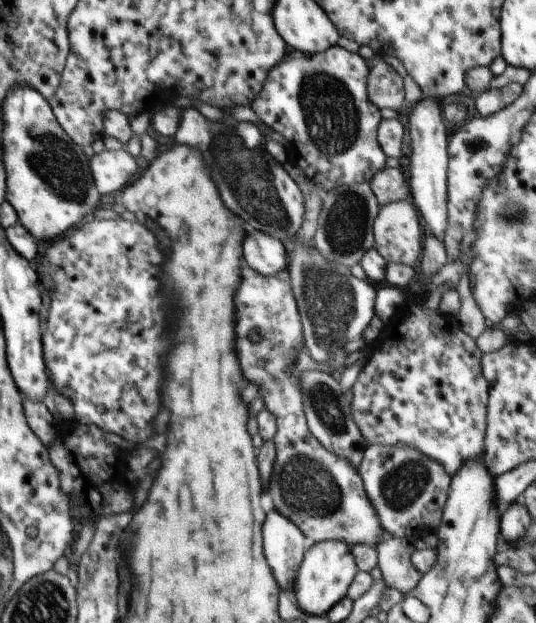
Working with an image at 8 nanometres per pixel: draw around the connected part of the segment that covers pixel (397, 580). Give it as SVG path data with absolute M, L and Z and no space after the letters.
M385 535L376 547L382 580L389 589L397 589L404 595L417 587L422 576L410 558L415 550L412 541L407 537L392 538Z

